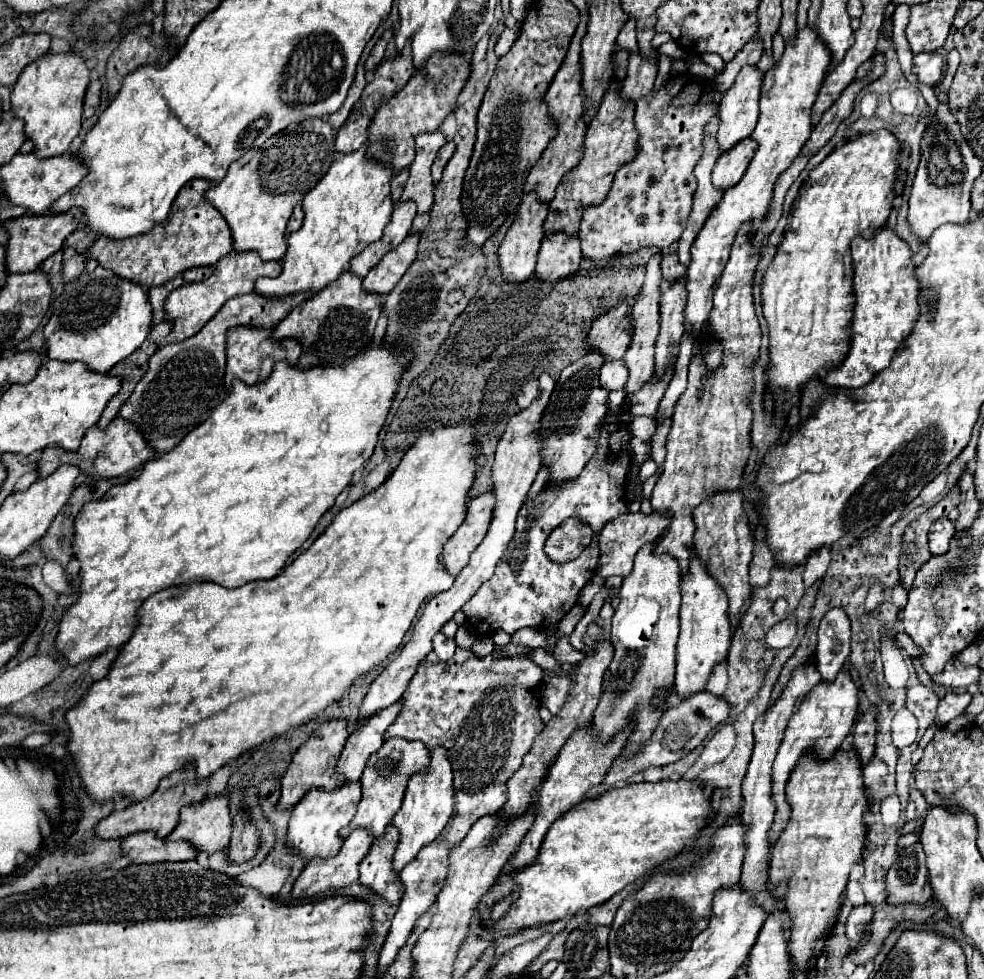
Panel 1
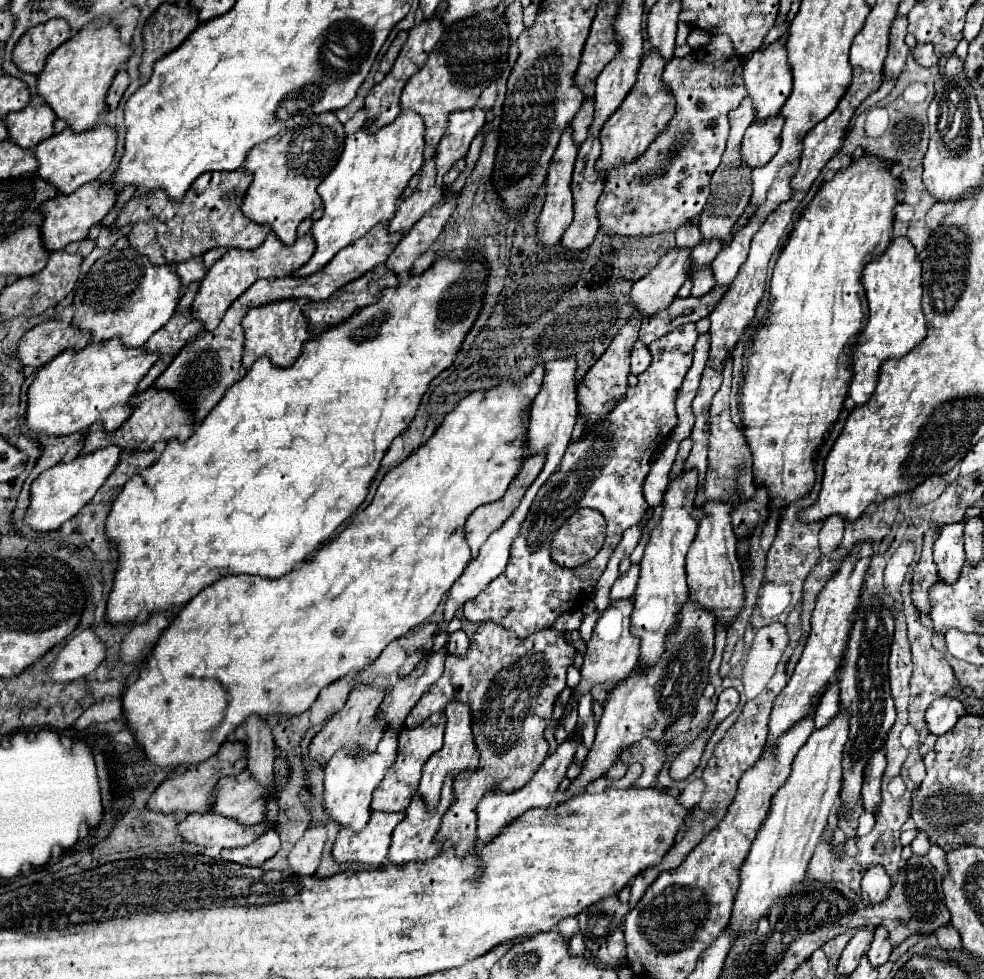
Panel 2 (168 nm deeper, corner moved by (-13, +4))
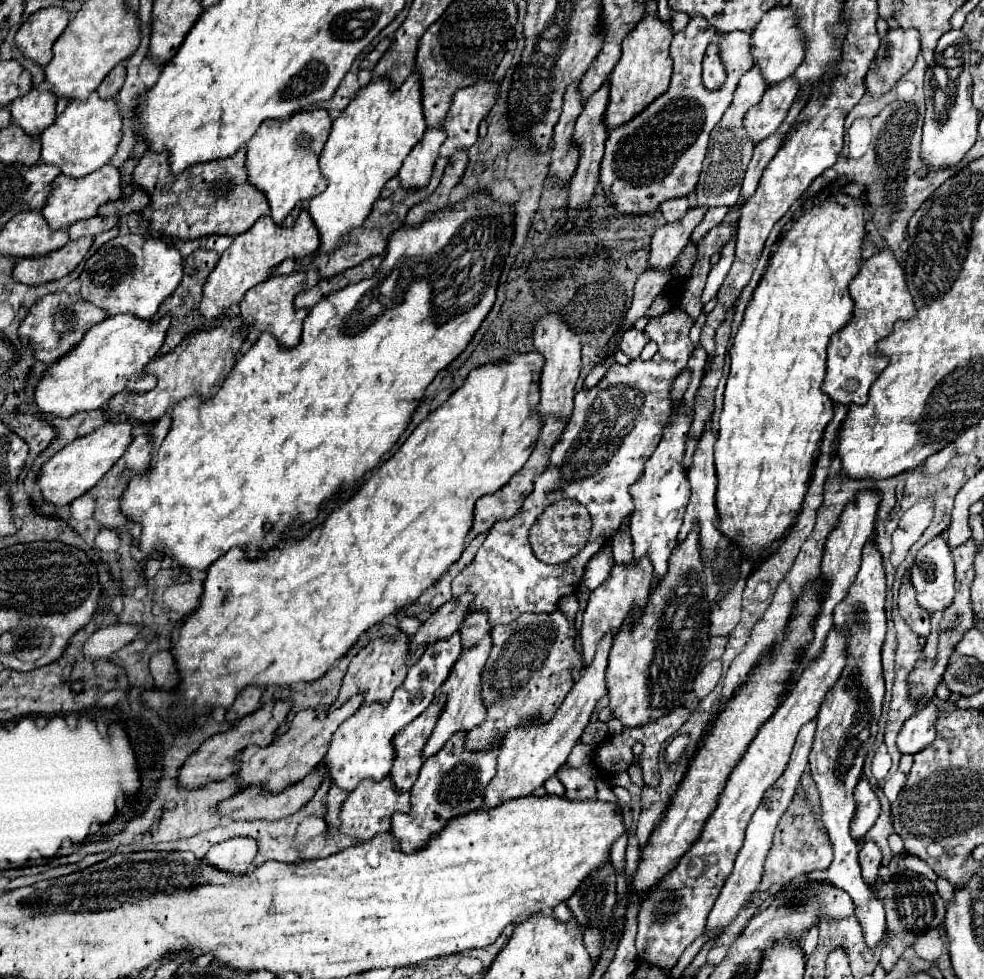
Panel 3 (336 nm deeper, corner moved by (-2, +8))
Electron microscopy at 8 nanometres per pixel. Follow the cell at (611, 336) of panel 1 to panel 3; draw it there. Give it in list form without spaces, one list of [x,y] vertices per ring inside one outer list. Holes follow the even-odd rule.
[[[694,208],[694,210],[688,210],[688,214],[682,220],[658,228],[652,236],[648,268],[670,272],[678,256],[686,248],[692,230],[700,224],[704,214],[706,214],[706,208]]]

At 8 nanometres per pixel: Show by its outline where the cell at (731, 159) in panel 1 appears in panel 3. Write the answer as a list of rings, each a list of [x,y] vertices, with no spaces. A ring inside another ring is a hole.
[[[792,76],[766,90],[760,104],[752,106],[744,118],[744,130],[750,142],[758,144],[780,128],[790,106],[794,104],[796,92],[798,92],[798,84]]]

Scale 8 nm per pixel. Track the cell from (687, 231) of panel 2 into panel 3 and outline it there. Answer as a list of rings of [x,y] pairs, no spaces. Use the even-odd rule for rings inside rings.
[[[676,198],[676,200],[668,200],[660,206],[662,210],[662,216],[666,218],[666,222],[674,222],[674,220],[680,220],[686,216],[688,212],[688,198]]]

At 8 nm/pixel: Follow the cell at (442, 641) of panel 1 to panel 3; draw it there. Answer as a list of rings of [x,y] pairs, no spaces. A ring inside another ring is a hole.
[[[454,632],[450,640],[436,642],[426,652],[410,666],[408,676],[400,688],[396,688],[392,700],[388,702],[386,708],[374,704],[374,706],[364,706],[360,708],[354,716],[350,716],[332,736],[330,748],[324,756],[324,768],[332,782],[344,790],[344,792],[354,792],[360,782],[364,780],[382,780],[388,776],[394,760],[394,750],[392,750],[392,738],[416,716],[420,716],[428,704],[434,698],[434,692],[442,686],[442,682],[448,678],[454,662],[458,660],[462,652],[462,642],[460,634]]]

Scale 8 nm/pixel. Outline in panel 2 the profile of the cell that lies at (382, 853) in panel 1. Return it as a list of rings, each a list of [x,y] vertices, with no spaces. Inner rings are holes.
[[[447,776],[445,782],[443,782],[443,788],[441,788],[441,800],[437,804],[435,810],[427,810],[423,798],[415,792],[409,808],[407,808],[407,816],[405,820],[395,828],[393,832],[393,842],[391,842],[391,848],[389,848],[389,862],[391,864],[397,864],[397,866],[403,866],[415,858],[433,858],[441,848],[443,848],[443,840],[435,840],[435,834],[439,832],[441,828],[441,818],[443,814],[449,810],[449,806],[453,804],[455,800],[455,790],[453,790],[453,776]]]

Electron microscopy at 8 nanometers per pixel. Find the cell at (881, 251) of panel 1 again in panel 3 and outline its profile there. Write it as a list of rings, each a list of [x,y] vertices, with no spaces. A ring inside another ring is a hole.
[[[888,248],[864,260],[860,272],[850,282],[850,296],[854,300],[854,316],[840,332],[830,338],[828,368],[822,388],[834,402],[866,404],[872,382],[886,366],[886,360],[878,360],[878,354],[874,350],[876,342],[892,332],[894,322],[912,320],[916,316],[916,310],[912,296],[906,288],[904,270]],[[874,366],[878,370],[874,370]]]

